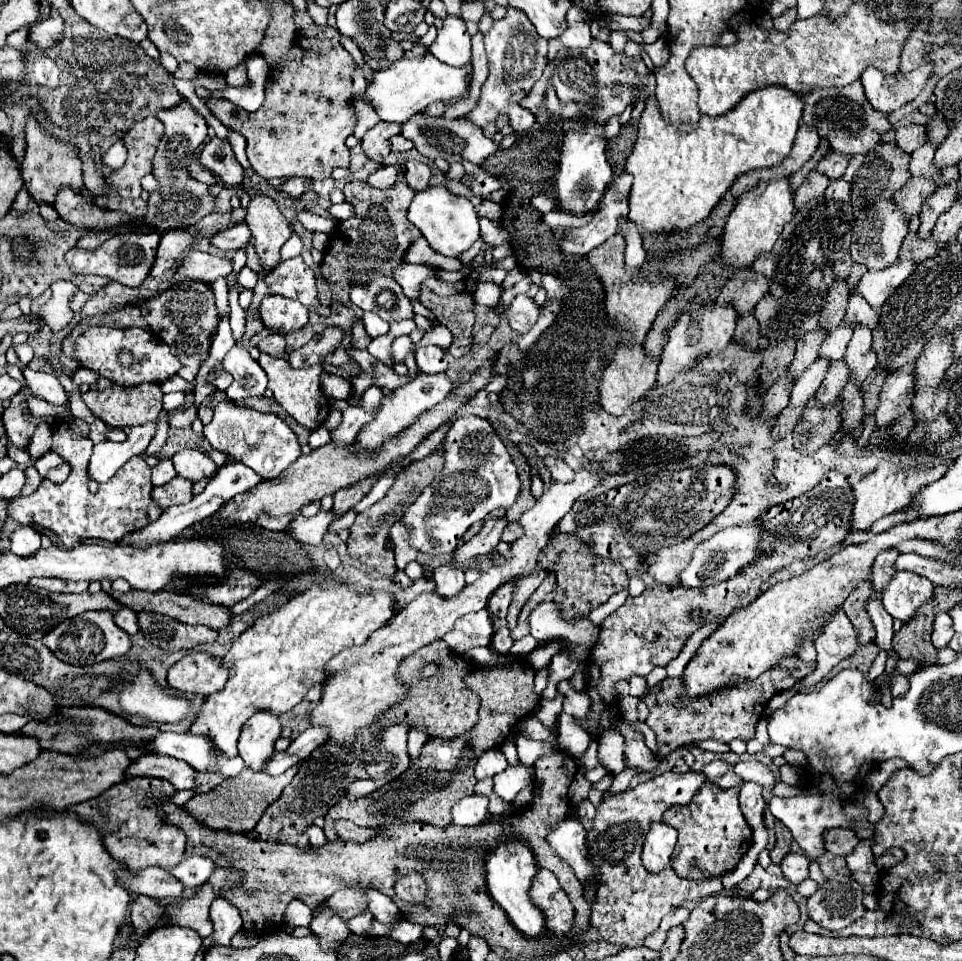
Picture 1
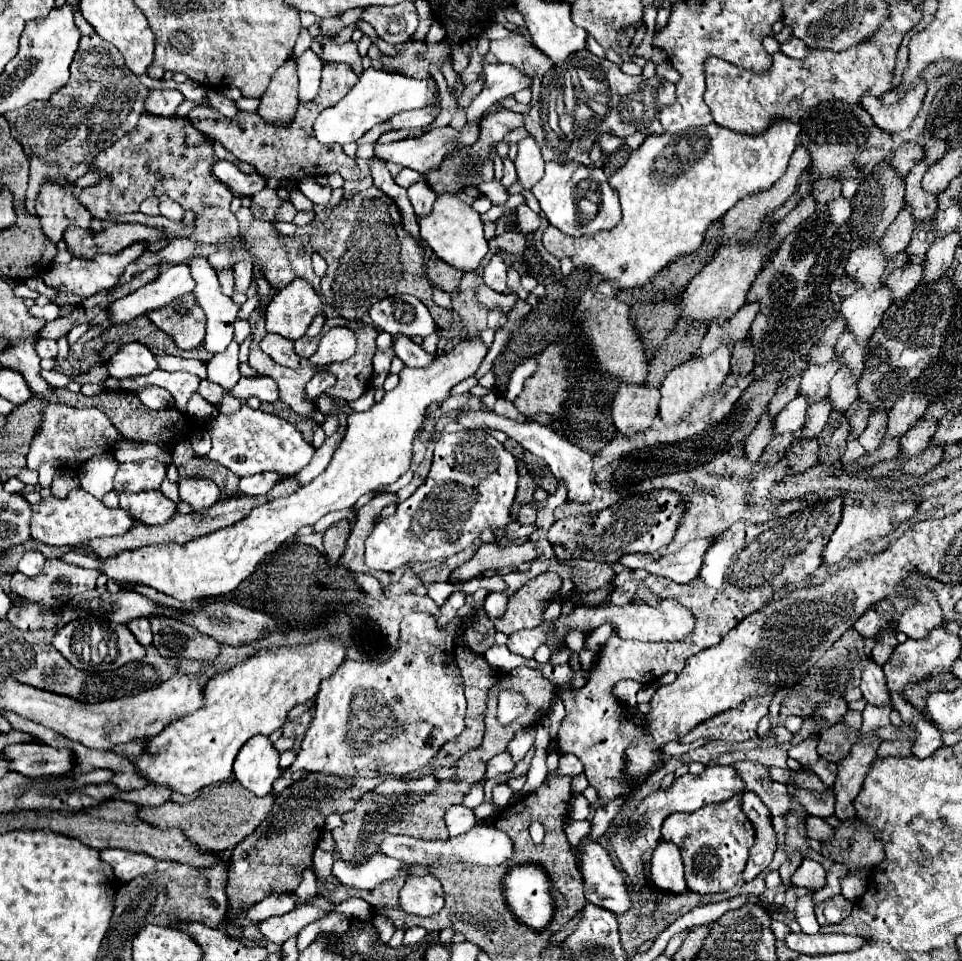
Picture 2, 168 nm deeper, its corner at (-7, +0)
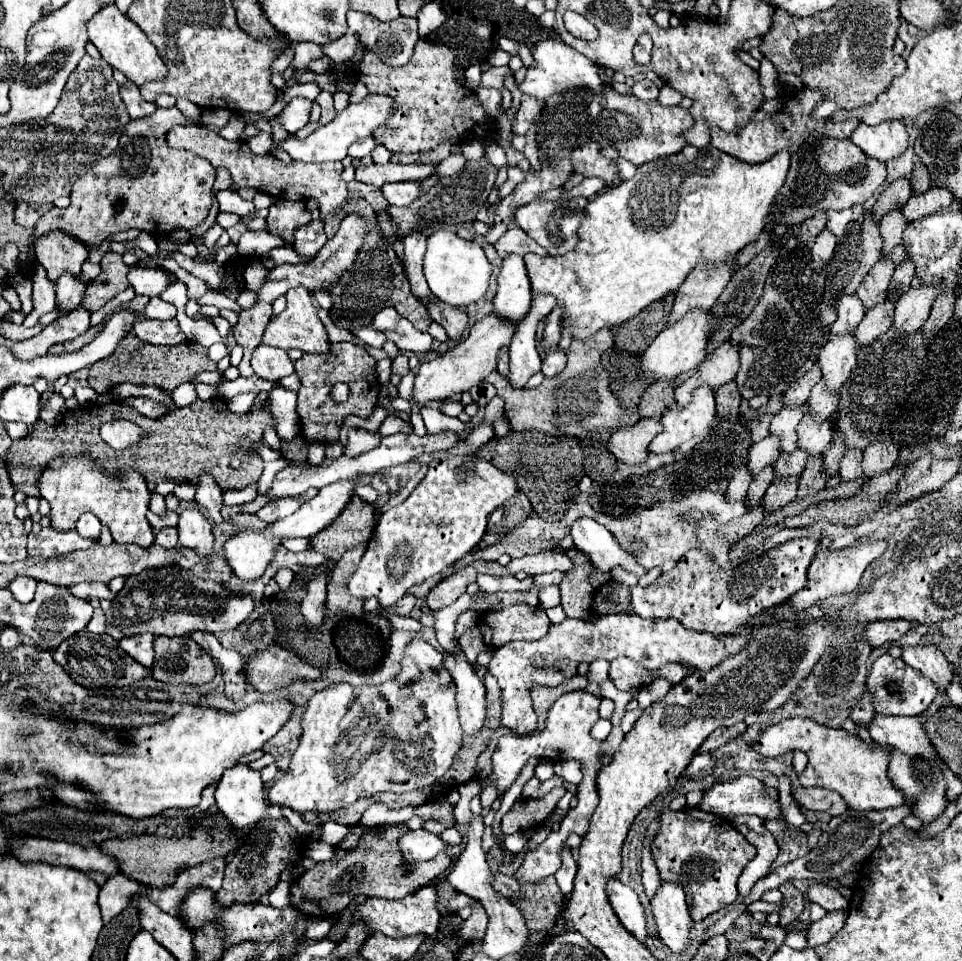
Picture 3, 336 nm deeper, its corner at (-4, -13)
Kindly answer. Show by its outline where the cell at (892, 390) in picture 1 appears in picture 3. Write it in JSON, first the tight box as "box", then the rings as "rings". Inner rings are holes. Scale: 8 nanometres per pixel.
{"box":[840,451,862,481],"rings":[[[846,451],[846,455],[840,461],[840,477],[842,481],[854,481],[860,477],[860,459],[862,451]]]}

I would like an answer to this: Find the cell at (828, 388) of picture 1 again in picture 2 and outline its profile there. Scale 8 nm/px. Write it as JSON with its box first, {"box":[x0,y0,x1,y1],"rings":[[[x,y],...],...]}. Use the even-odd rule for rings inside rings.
{"box":[801,398,831,438],"rings":[[[827,398],[821,402],[813,402],[813,406],[807,412],[807,422],[805,422],[805,428],[801,430],[801,438],[817,436],[825,428],[829,414],[831,414],[831,404]]]}

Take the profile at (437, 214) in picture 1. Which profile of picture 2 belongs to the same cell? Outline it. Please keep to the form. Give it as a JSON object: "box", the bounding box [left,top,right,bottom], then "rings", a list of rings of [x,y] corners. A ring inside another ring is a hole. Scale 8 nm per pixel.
{"box":[417,194,489,272],"rings":[[[451,194],[437,196],[431,214],[417,218],[417,222],[419,222],[421,238],[431,246],[431,250],[443,262],[447,262],[453,268],[459,268],[465,272],[475,270],[489,250],[487,240],[483,236],[483,222],[479,214],[457,196],[451,196]]]}

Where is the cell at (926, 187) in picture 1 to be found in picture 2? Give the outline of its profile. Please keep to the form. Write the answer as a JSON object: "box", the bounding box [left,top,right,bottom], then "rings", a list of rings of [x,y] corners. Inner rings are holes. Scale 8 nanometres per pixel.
{"box":[881,204,917,260],"rings":[[[905,204],[901,208],[901,212],[897,214],[897,218],[893,220],[893,224],[887,228],[887,232],[881,238],[881,246],[887,254],[887,260],[891,260],[897,252],[907,248],[915,228],[917,228],[917,220],[913,216],[913,210],[911,210],[911,206]]]}

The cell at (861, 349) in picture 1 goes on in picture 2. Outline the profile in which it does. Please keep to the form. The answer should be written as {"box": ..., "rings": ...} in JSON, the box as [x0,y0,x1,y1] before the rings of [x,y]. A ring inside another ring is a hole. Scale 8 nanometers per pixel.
{"box":[829,366,859,412],"rings":[[[841,366],[837,370],[837,374],[831,380],[831,390],[829,390],[829,400],[833,404],[833,410],[845,412],[855,402],[855,398],[859,396],[857,382],[859,378],[851,376],[851,368]]]}

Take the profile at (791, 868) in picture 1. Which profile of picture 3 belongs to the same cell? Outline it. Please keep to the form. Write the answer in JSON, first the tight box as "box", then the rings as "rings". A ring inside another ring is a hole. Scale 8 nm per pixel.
{"box":[808,883,848,911],"rings":[[[818,883],[818,885],[810,887],[808,899],[812,903],[818,903],[820,907],[824,907],[826,911],[838,911],[838,909],[848,907],[848,899],[844,899],[836,889],[832,889],[832,887],[824,885],[824,883]]]}

